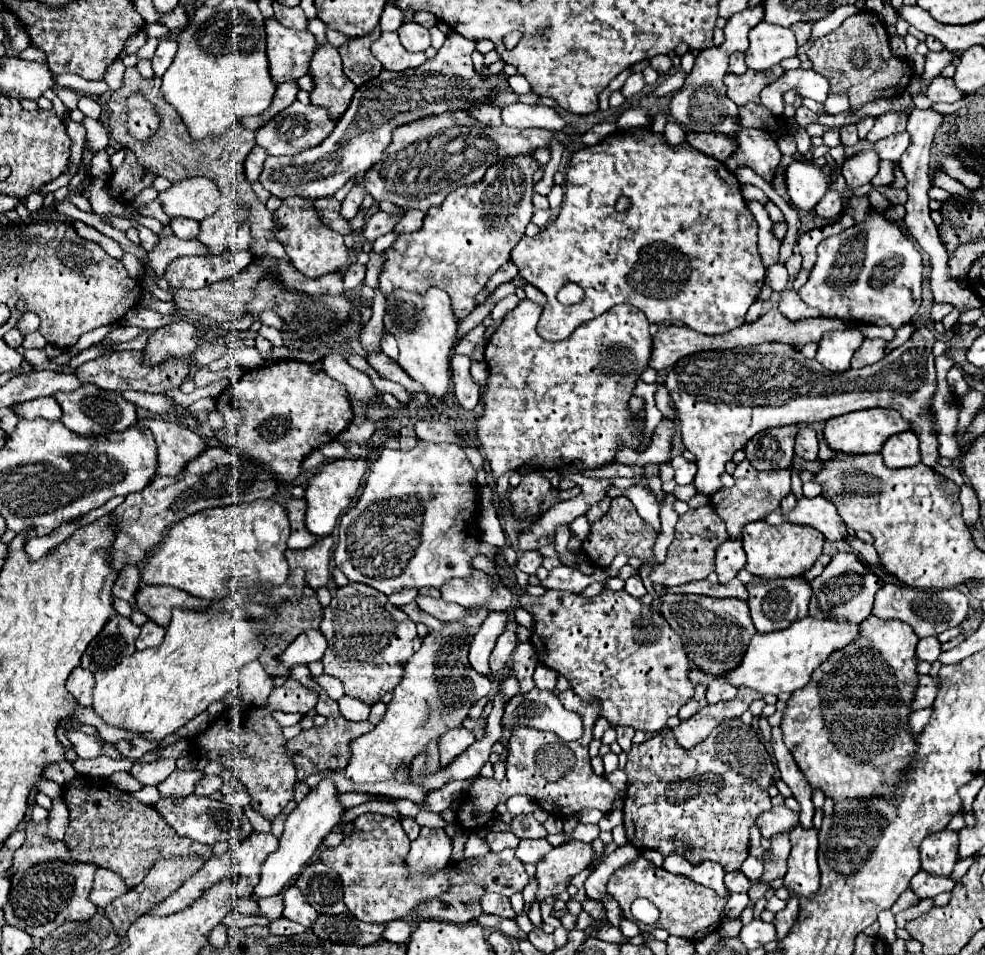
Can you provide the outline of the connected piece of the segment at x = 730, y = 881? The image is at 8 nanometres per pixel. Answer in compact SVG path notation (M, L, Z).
M731 871L731 873L725 873L725 887L729 889L729 893L747 893L751 887L751 881L743 879L741 871Z

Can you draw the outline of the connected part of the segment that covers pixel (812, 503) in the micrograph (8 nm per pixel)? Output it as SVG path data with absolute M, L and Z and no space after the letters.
M801 497L797 505L789 513L781 513L781 509L775 509L767 517L769 525L781 525L781 523L795 523L795 525L809 525L815 527L825 535L827 541L839 541L847 533L845 523L839 519L839 513L835 505L825 497Z

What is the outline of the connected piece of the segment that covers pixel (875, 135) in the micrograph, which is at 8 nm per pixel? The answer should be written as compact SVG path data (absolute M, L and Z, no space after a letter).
M883 113L879 117L875 117L875 125L873 129L867 133L867 141L869 143L877 143L879 139L885 139L893 133L901 133L905 131L907 125L907 115L899 115L899 113Z

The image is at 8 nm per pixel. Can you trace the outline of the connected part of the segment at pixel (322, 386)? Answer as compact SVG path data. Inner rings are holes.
M277 361L271 367L259 367L247 371L239 381L231 383L231 387L219 397L217 409L225 417L229 425L227 435L217 435L229 447L237 447L251 459L265 463L281 481L291 481L301 473L301 461L313 449L323 443L335 439L353 419L353 409L345 397L345 385L333 381L327 373L313 373L309 363L297 361Z

